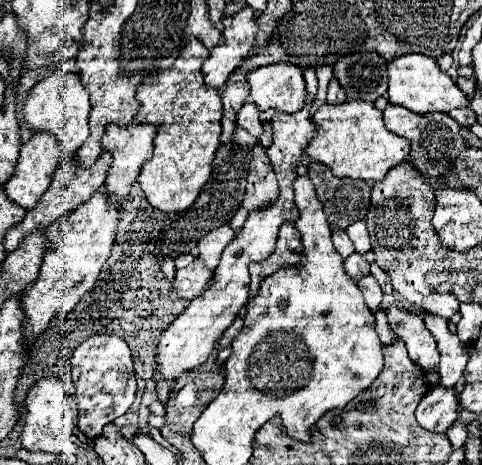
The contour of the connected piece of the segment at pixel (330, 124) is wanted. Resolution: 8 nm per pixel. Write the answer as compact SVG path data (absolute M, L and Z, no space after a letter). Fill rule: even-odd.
M351 100L351 102L343 102L343 104L323 104L315 114L313 114L315 124L319 124L319 134L309 142L307 146L307 154L313 162L323 162L331 168L331 172L339 178L357 178L357 180L373 180L379 182L383 180L383 176L395 166L405 162L407 154L409 154L409 142L393 132L389 132L383 124L383 116L381 110L375 108L373 102L359 102L359 100Z

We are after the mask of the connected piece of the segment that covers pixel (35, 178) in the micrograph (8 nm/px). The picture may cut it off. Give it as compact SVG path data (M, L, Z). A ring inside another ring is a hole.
M35 132L23 144L21 156L17 160L17 166L15 166L15 172L5 182L7 196L13 202L17 202L19 206L23 206L25 210L31 210L37 204L37 200L43 196L43 192L49 188L49 184L53 180L53 174L55 174L55 168L61 162L61 156L63 156L63 150L59 148L59 142L57 142L57 138L51 132Z

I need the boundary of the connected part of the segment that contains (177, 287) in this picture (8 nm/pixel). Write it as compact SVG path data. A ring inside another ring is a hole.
M195 260L187 268L177 270L175 280L173 280L173 290L185 300L193 300L195 296L199 296L203 292L203 288L211 280L211 276L213 276L213 272L207 270L201 260Z

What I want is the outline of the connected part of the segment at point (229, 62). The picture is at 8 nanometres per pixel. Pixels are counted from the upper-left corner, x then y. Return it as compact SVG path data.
M245 6L233 16L223 16L223 44L211 48L211 56L203 64L205 84L211 88L221 88L229 74L239 66L239 62L251 54L255 46L255 36L259 32L259 18L251 6Z

